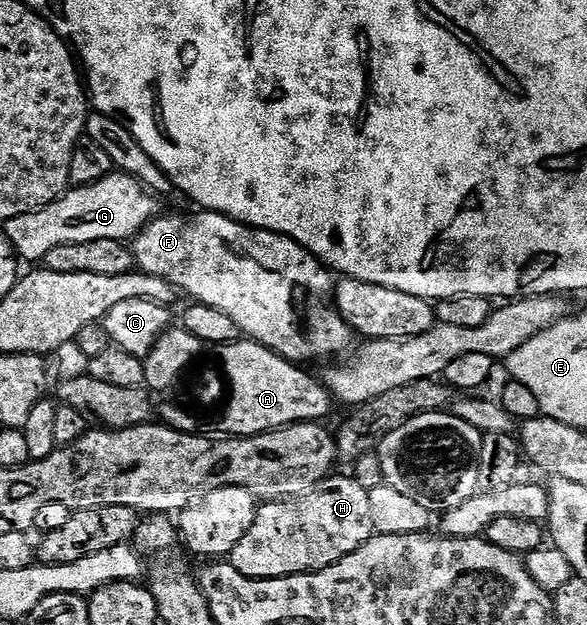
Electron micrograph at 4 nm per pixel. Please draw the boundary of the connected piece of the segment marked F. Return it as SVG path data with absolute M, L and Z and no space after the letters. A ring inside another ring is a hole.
M195 212L168 213L165 217L157 215L151 218L130 245L135 268L141 273L166 278L181 294L189 293L193 302L226 311L226 315L238 323L245 338L273 349L287 361L308 363L304 361L332 357L335 353L347 354L353 348L352 328L336 310L334 277L323 261L283 233L253 229L224 213Z

